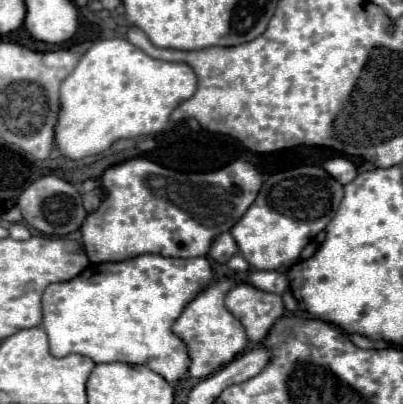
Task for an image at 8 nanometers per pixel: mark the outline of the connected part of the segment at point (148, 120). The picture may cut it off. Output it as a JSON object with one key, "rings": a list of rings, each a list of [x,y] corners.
{"rings":[[[126,39],[96,41],[84,53],[74,73],[62,81],[60,87],[62,111],[56,127],[56,145],[64,157],[82,159],[106,151],[118,139],[160,133],[166,127],[172,109],[184,99],[190,99],[194,91],[196,91],[196,73],[192,71],[190,65],[152,59]]]}

